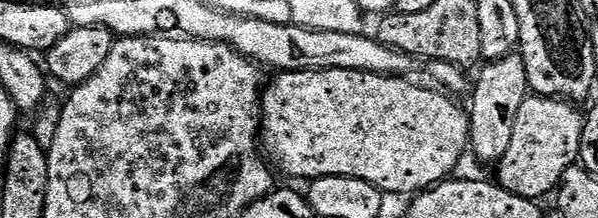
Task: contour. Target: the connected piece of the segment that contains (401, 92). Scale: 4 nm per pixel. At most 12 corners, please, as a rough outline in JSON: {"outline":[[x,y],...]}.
{"outline":[[287,70],[260,142],[294,178],[447,181],[469,113],[406,76]]}

